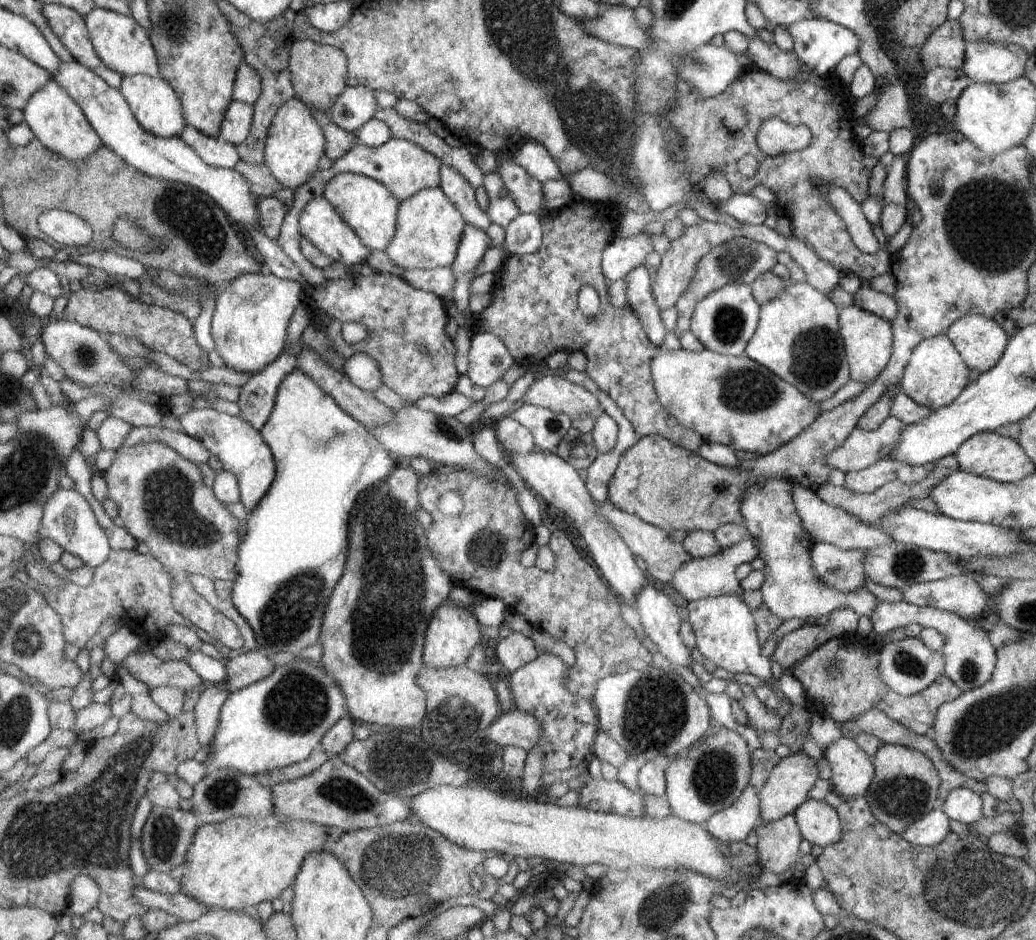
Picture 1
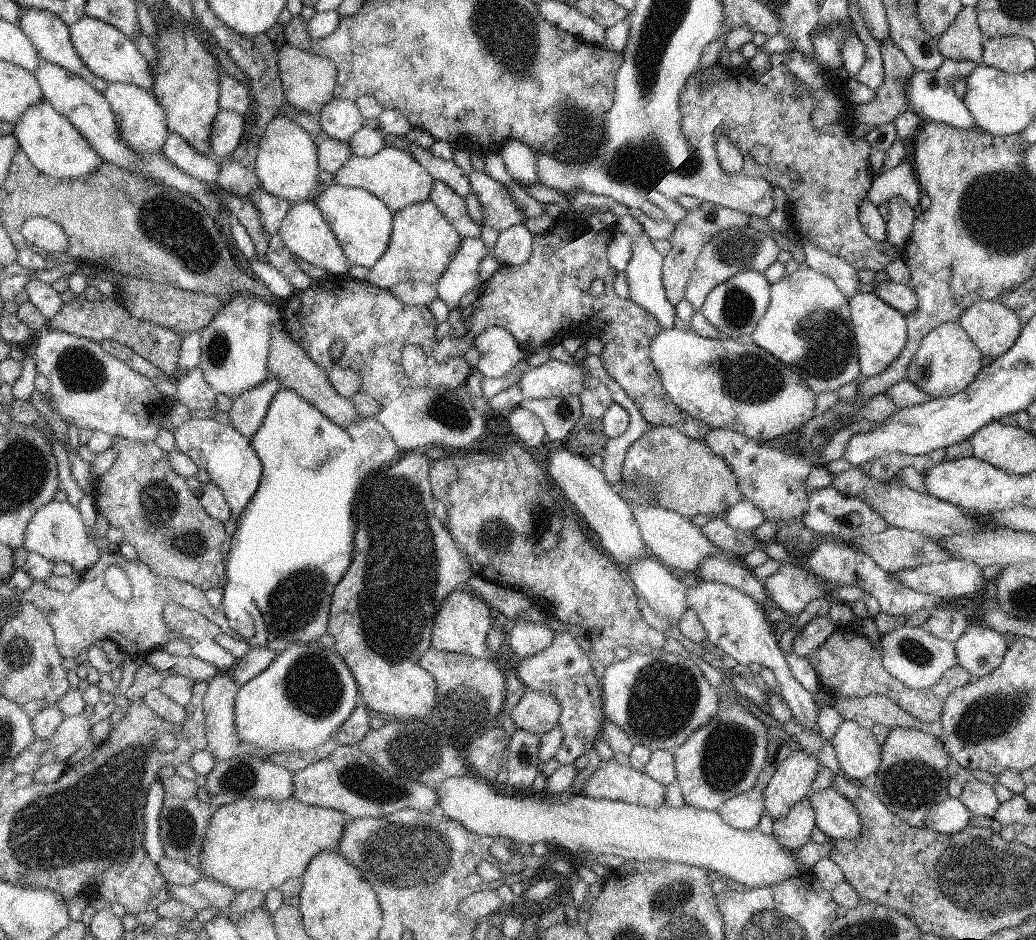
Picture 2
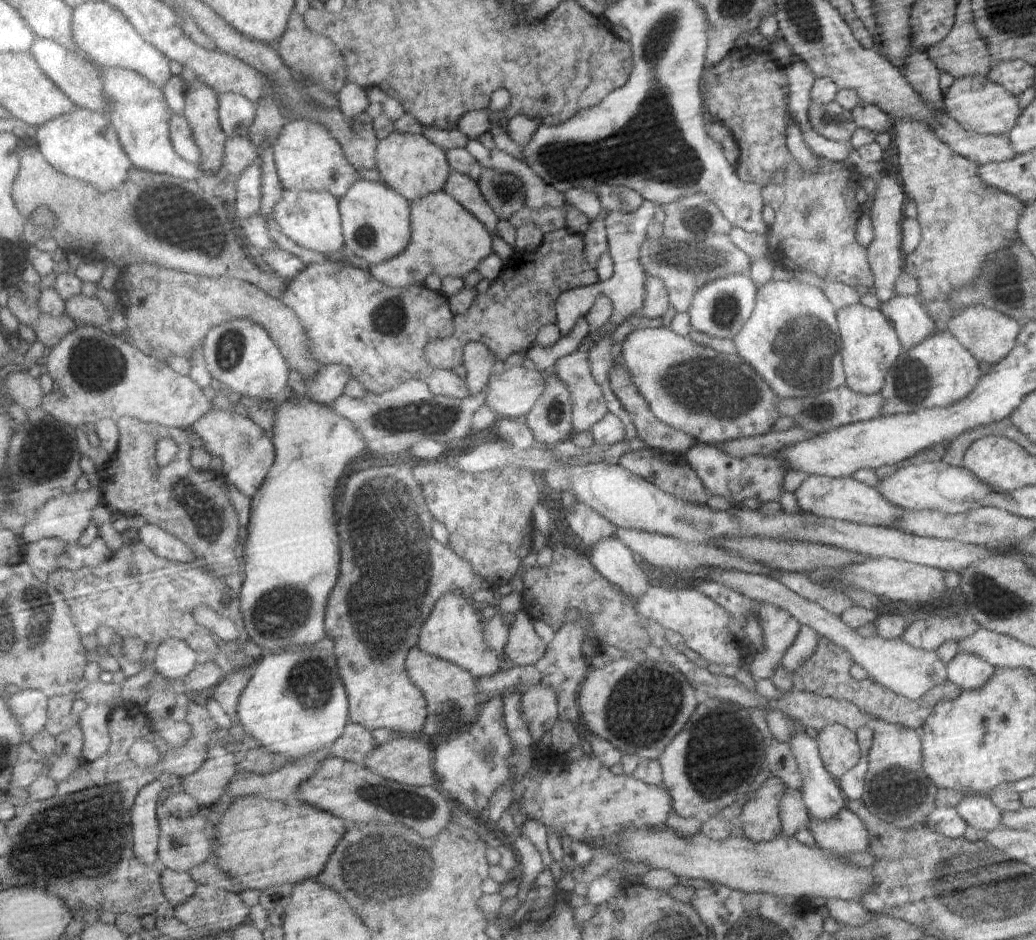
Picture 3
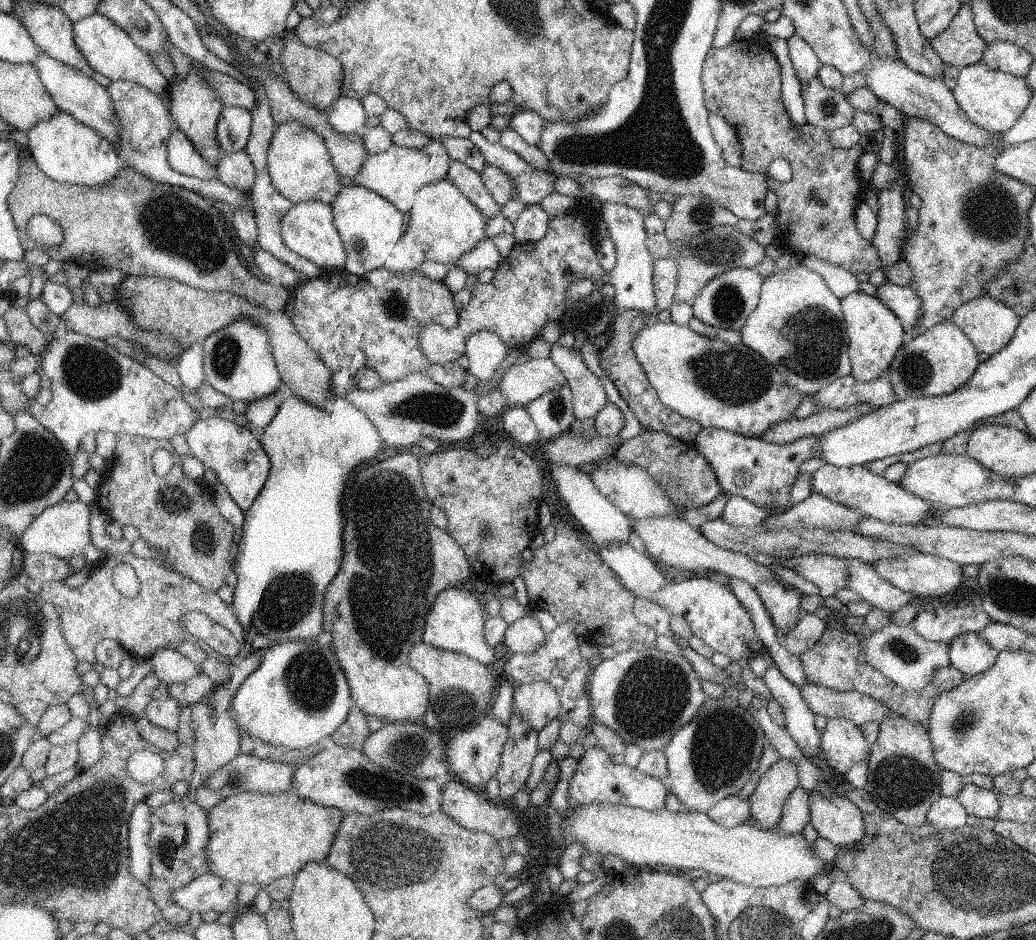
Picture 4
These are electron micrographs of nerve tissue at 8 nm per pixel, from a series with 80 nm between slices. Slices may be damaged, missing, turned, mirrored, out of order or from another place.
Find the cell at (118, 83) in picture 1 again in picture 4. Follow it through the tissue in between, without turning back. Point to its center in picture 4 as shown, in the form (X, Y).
(51, 28)

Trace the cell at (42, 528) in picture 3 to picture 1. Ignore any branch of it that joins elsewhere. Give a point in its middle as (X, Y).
(69, 519)

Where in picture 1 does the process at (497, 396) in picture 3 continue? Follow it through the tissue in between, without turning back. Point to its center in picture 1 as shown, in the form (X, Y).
(555, 393)

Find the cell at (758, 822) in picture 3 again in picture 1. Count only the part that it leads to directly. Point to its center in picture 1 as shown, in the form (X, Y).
(787, 786)

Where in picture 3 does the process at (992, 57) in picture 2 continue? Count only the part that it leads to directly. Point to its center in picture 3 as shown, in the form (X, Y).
(1016, 76)

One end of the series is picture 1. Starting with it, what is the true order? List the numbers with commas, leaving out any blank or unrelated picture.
1, 2, 4, 3

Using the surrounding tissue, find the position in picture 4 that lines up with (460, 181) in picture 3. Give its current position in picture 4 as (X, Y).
(464, 170)

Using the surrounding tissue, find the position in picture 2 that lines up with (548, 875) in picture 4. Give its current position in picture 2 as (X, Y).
(555, 875)

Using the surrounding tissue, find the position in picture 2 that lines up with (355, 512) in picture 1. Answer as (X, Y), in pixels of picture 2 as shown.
(366, 501)

